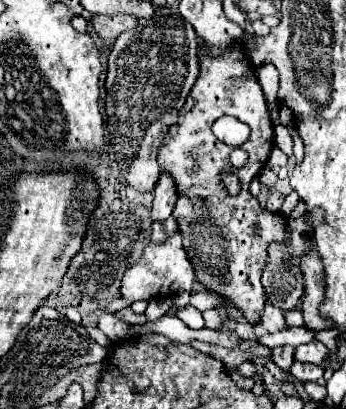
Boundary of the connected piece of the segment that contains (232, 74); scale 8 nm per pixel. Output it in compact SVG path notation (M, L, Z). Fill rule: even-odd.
M238 45L216 59L202 55L198 81L178 113L176 125L170 127L160 145L158 163L162 171L168 171L174 177L178 187L178 201L172 215L178 221L184 249L194 265L196 279L210 291L226 297L228 303L236 305L252 325L260 323L266 303L266 293L260 283L260 275L266 265L266 247L272 241L286 239L284 217L260 207L258 199L248 191L250 181L264 167L272 145L274 125L270 121L262 87L256 79L256 69L250 61L246 61L244 49ZM224 115L232 115L250 127L248 141L240 145L240 149L248 153L248 163L242 167L234 167L230 163L228 155L232 147L218 141L210 129L212 123ZM222 171L238 175L242 183L240 195L232 197L226 193L226 187L220 181ZM256 223L260 229L254 227Z

